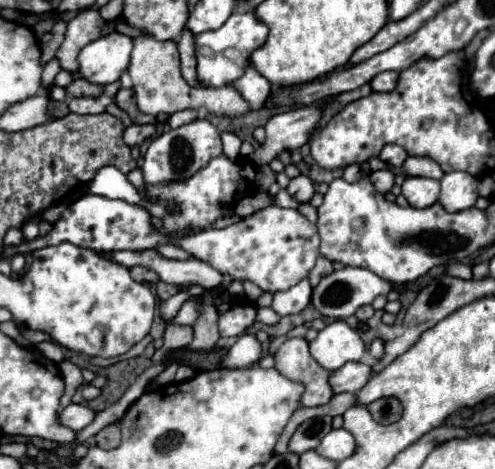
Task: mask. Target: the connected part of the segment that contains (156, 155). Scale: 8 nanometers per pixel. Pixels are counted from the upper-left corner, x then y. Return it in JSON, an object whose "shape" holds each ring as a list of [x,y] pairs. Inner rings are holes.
{"shape":[[[196,119],[178,129],[164,131],[156,139],[152,139],[142,165],[144,183],[160,185],[160,183],[172,183],[172,181],[188,181],[192,173],[204,169],[204,165],[208,165],[212,157],[220,157],[220,155],[222,155],[222,141],[220,141],[218,129],[206,119]]]}

